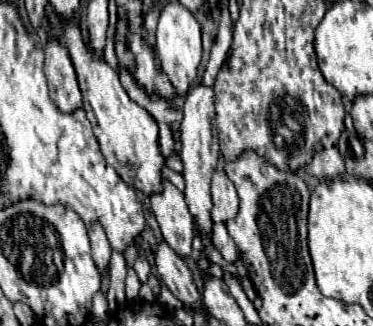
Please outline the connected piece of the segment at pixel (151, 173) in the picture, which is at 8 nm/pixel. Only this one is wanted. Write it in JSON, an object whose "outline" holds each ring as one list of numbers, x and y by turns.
{"outline":[[61,18,61,24,63,24,63,44,69,48,69,58,73,62,77,82,83,94,83,110,87,112,87,118,93,124,93,132,99,140,105,160,117,170,117,174,129,186,145,192,147,196,151,192,159,192,163,156,157,146,159,128,155,120,145,108,137,106,127,96,127,92,119,82,117,72,103,58,99,58,91,48,87,48,77,20]]}

